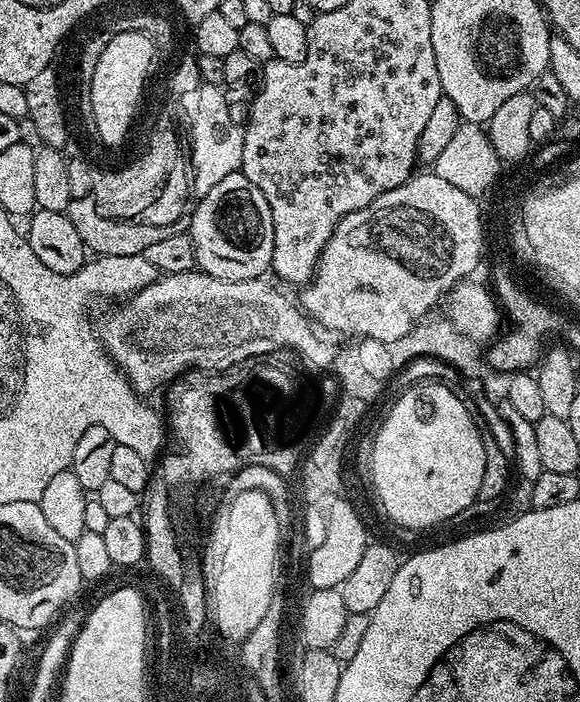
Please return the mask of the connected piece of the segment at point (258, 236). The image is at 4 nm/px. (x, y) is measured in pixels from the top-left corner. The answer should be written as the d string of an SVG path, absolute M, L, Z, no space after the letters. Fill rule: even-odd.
M243 172L230 174L230 178L222 178L210 194L199 197L195 201L196 209L191 209L192 228L190 235L196 247L196 259L199 271L223 280L254 280L265 275L272 267L274 254L274 218L270 214L270 202L262 198L262 190L250 182Z

